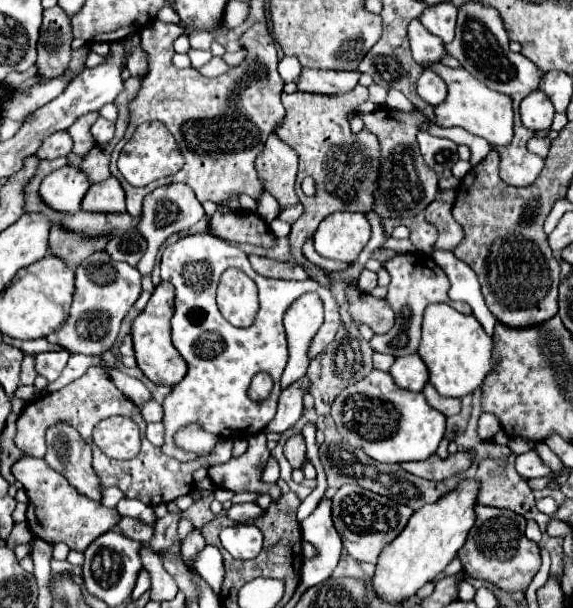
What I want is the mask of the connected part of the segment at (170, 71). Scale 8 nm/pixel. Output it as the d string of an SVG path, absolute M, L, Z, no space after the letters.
M152 20L140 32L142 48L150 56L150 70L144 76L138 98L132 102L126 136L116 144L110 159L110 171L126 192L126 210L132 218L140 218L142 214L144 188L136 188L126 182L117 171L117 160L122 146L132 138L136 128L148 120L160 120L162 124L168 124L168 130L174 134L186 158L182 170L168 178L156 180L154 184L184 182L196 192L200 202L220 202L232 194L248 194L250 198L258 200L260 192L266 192L264 184L260 184L254 160L262 152L268 136L274 134L276 124L284 120L284 106L280 102L284 82L276 70L276 44L268 32L268 24L256 22L240 36L240 48L246 50L244 62L216 78L202 76L196 70L180 70L172 64L172 42L180 34L182 28L178 24L160 20Z

